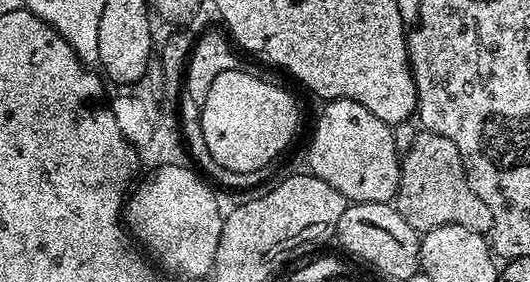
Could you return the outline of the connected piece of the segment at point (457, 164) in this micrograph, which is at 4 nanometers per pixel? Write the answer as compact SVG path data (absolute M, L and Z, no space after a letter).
M421 130L417 138L413 138L413 146L402 153L399 189L395 191L393 207L420 234L437 226L465 226L465 230L487 234L493 226L489 206L485 206L485 202L473 194L473 186L469 186L467 171L457 146L453 146L449 138L441 138L441 134L426 130Z

